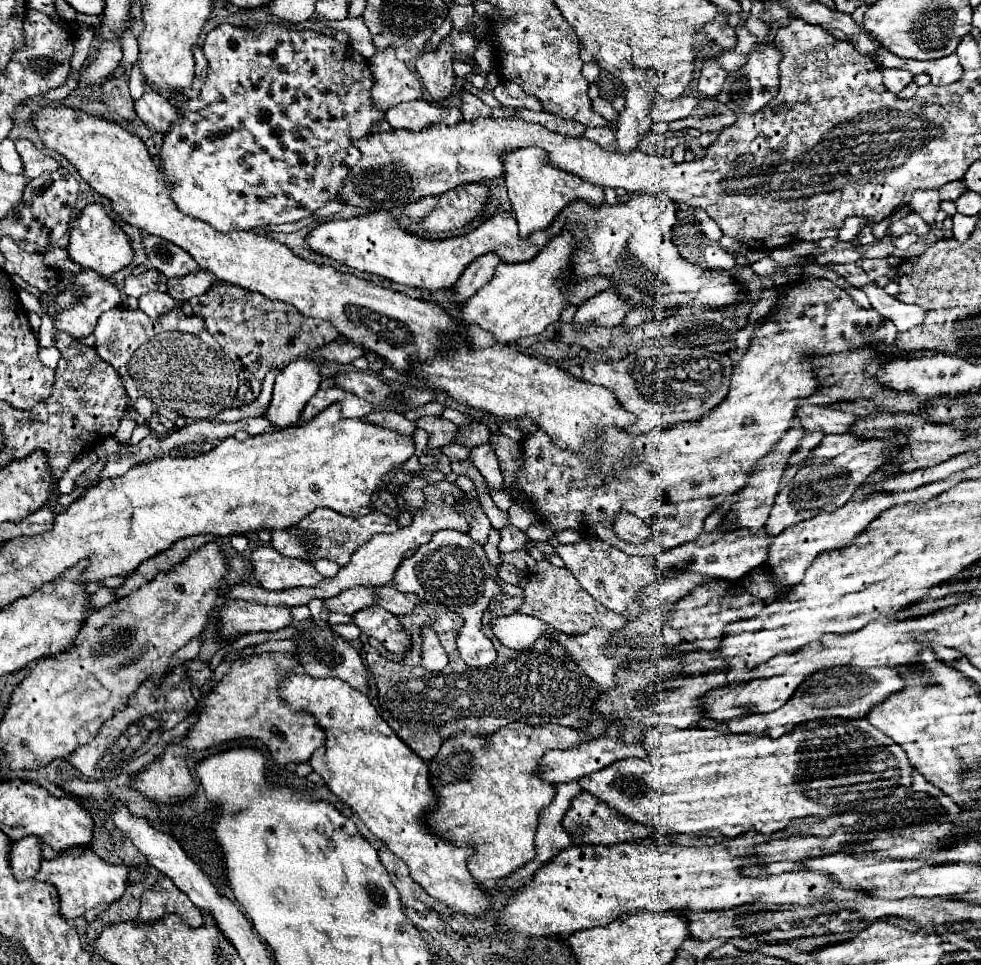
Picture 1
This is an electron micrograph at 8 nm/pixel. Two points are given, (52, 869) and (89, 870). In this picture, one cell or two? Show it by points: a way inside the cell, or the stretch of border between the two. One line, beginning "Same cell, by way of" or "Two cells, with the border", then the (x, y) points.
Same cell, by way of (72, 867)

